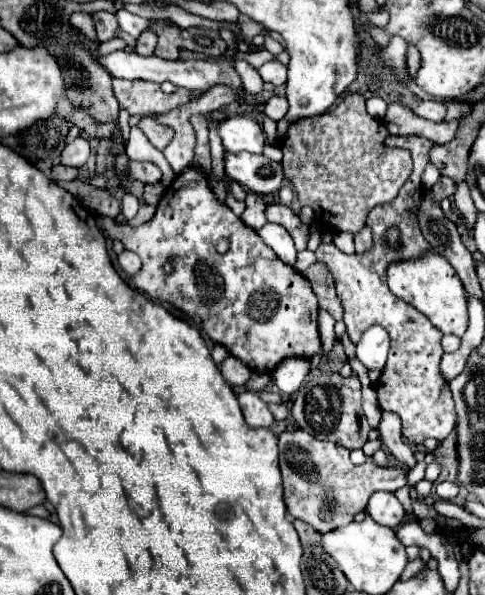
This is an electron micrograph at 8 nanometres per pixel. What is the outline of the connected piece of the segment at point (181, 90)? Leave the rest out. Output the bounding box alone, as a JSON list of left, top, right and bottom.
[113,79,201,115]

